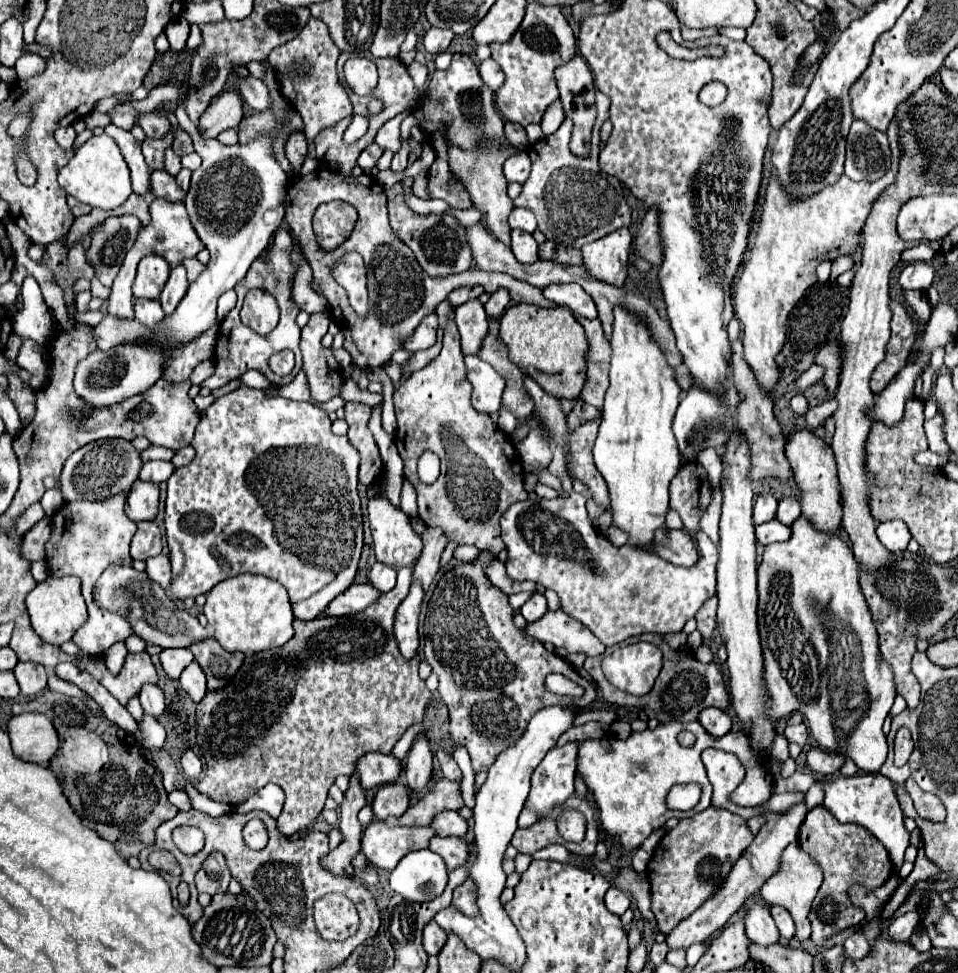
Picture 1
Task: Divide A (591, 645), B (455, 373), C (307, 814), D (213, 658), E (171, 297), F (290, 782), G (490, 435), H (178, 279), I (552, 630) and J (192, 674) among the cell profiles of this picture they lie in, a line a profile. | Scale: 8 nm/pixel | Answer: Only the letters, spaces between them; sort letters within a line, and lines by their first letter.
A I
B G
C F
D
E H
J

